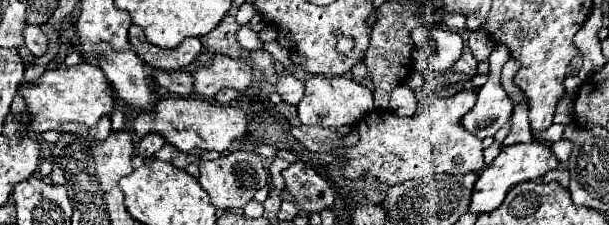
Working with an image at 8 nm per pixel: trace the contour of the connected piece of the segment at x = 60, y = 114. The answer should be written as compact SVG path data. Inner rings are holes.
M79 63L75 67L47 69L39 79L21 81L21 95L25 97L27 111L33 115L31 127L35 133L45 133L57 129L65 123L79 123L85 127L95 127L103 115L111 115L117 101L113 85L109 85L103 71L93 63Z

